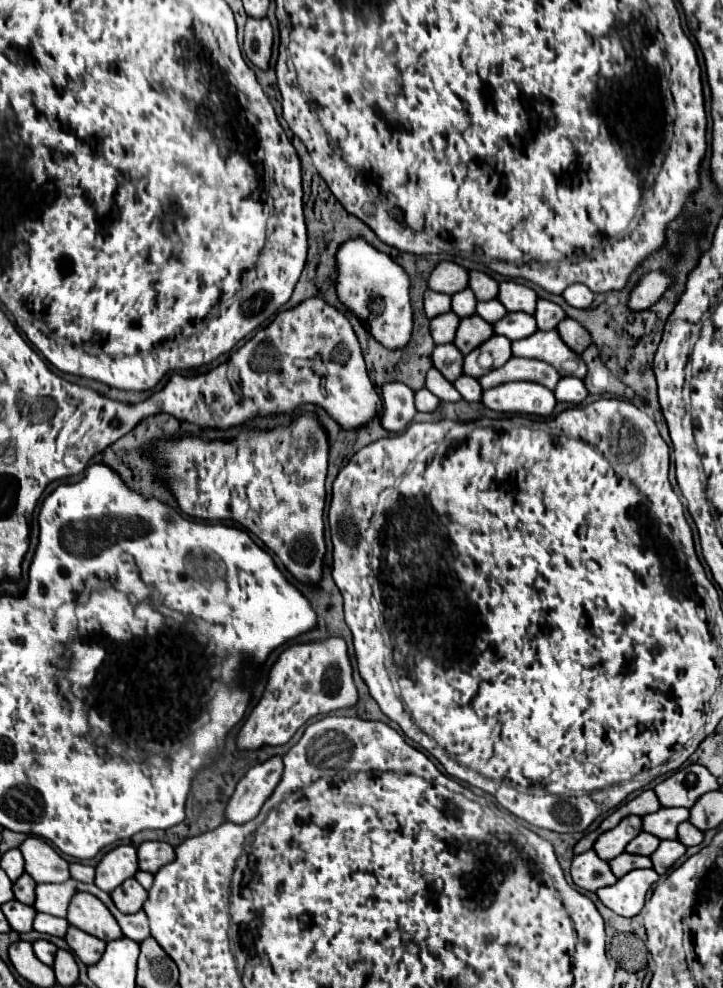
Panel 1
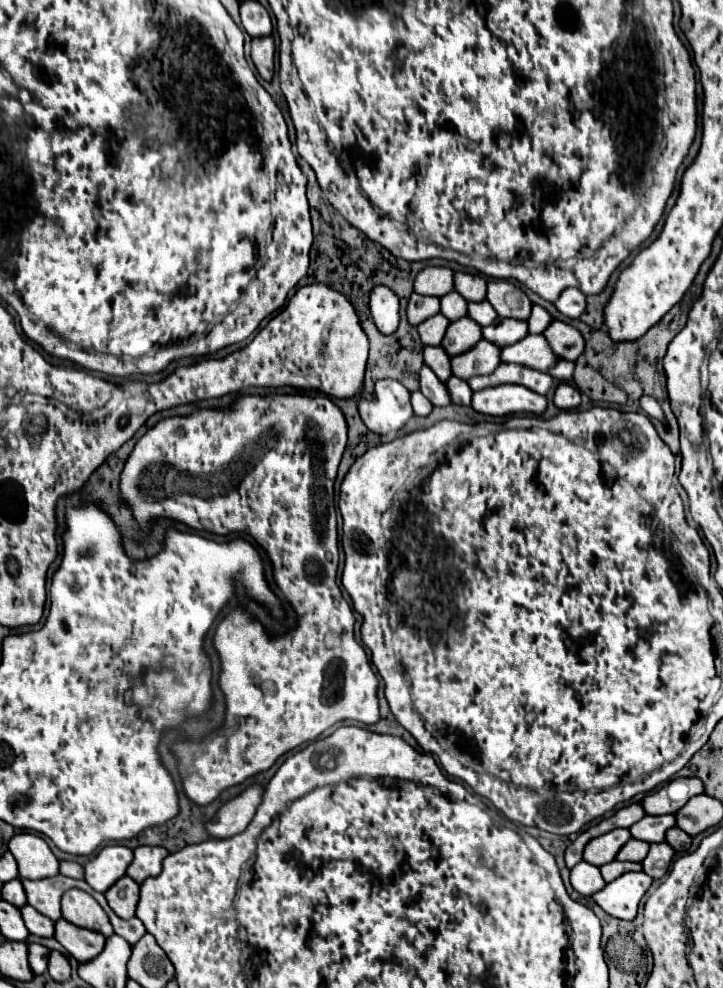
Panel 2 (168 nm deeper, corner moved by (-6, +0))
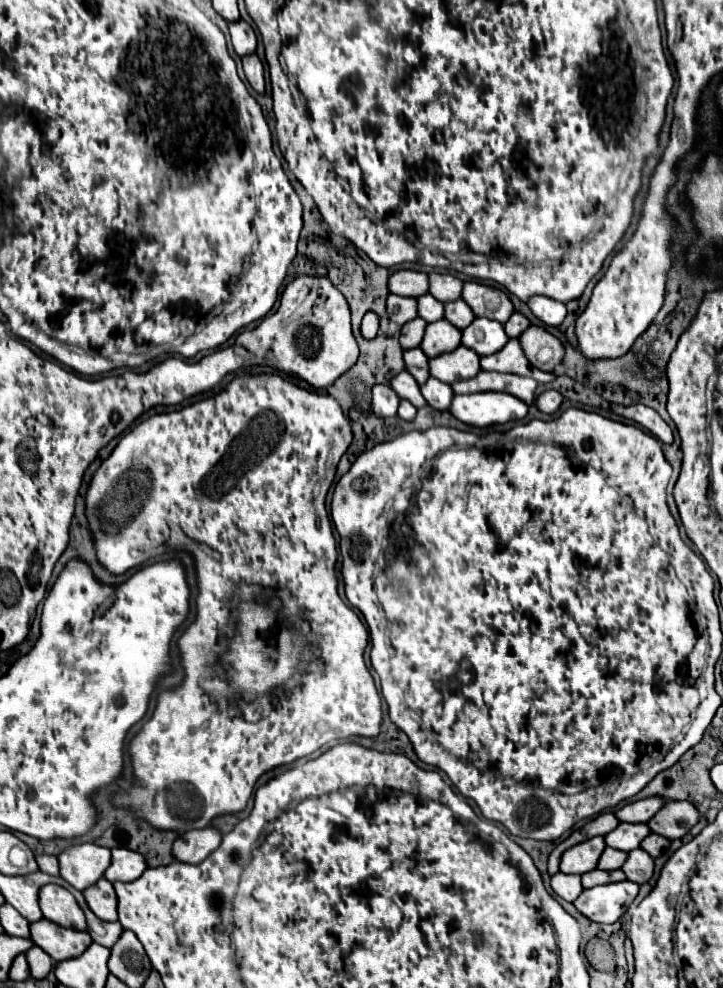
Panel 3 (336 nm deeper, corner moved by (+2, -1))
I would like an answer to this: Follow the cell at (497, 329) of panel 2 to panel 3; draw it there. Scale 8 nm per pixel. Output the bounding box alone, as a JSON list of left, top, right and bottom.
[461,318,507,356]

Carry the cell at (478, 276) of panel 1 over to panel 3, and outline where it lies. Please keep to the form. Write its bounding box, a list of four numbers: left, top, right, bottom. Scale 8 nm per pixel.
[429,272,463,302]

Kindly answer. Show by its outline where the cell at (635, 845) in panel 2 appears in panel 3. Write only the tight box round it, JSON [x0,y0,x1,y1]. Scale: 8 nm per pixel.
[597,848,627,872]

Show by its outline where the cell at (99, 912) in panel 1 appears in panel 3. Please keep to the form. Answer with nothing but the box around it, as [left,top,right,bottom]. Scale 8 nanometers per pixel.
[39,884,85,930]

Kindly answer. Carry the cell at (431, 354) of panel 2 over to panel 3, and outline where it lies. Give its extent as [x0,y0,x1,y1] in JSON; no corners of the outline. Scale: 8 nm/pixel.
[403,348,429,384]

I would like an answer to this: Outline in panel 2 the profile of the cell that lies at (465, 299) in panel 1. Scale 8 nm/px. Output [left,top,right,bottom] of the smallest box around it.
[441,291,467,321]

